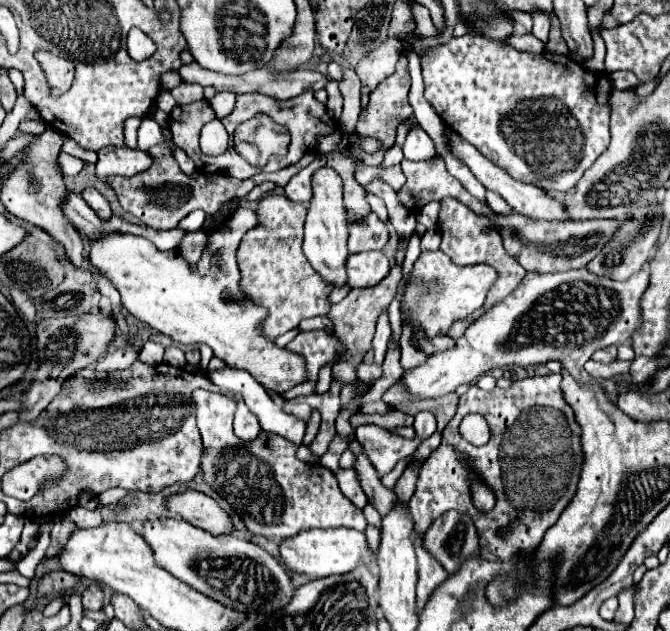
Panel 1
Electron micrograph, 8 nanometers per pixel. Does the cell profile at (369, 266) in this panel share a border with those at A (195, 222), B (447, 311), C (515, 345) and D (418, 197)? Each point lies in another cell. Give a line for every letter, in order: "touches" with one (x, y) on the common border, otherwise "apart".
A: apart
B: apart
C: apart
D: apart

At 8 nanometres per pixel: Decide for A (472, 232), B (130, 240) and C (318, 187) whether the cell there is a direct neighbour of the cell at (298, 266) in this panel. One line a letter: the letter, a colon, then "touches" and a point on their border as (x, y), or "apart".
A: apart
B: touches (240, 278)
C: touches (306, 256)

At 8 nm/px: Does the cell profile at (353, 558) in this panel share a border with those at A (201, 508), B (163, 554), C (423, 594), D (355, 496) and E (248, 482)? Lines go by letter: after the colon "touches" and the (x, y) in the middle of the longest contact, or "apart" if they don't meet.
A: apart
B: touches (283, 566)
C: apart
D: apart
E: touches (325, 528)

